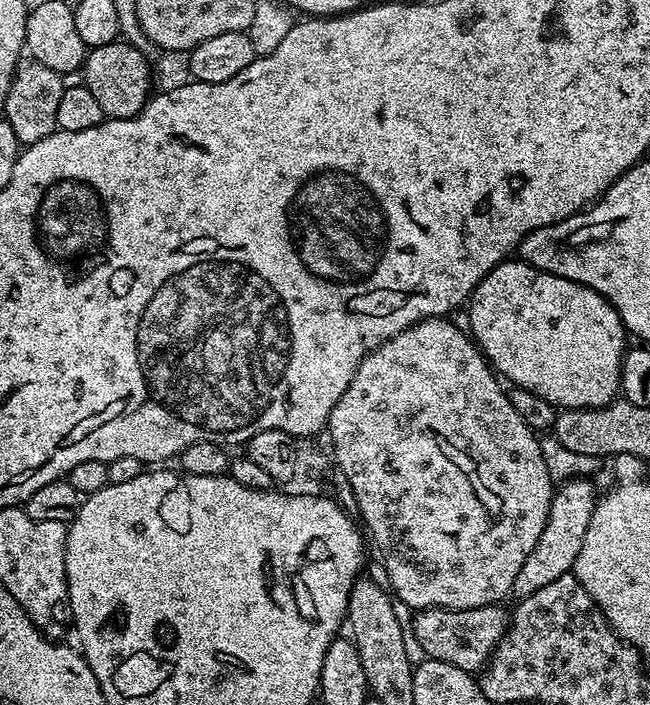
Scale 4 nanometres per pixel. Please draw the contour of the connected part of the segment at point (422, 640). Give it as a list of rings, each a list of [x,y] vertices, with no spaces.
[[[484,605],[478,608],[425,608],[419,609],[413,616],[414,622],[410,624],[412,638],[419,644],[423,655],[427,659],[450,662],[464,672],[477,673],[486,665],[497,642],[504,636],[510,622],[507,611],[501,605]]]

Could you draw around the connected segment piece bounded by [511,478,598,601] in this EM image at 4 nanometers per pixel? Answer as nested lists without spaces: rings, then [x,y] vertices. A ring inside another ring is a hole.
[[[588,478],[565,480],[553,491],[550,514],[542,535],[538,537],[534,550],[530,550],[530,558],[522,562],[522,570],[518,570],[514,578],[511,595],[516,596],[517,601],[526,599],[530,594],[542,590],[542,586],[569,575],[575,569],[578,553],[582,550],[582,538],[586,538],[586,530],[598,499],[598,491],[592,482]]]

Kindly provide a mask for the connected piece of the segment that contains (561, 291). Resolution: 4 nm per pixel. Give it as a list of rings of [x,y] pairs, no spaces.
[[[509,258],[480,280],[467,301],[467,308],[467,327],[476,347],[493,369],[505,381],[509,380],[509,385],[530,390],[560,410],[601,408],[617,399],[620,367],[626,351],[626,329],[610,301],[592,288],[538,270],[519,258]]]

